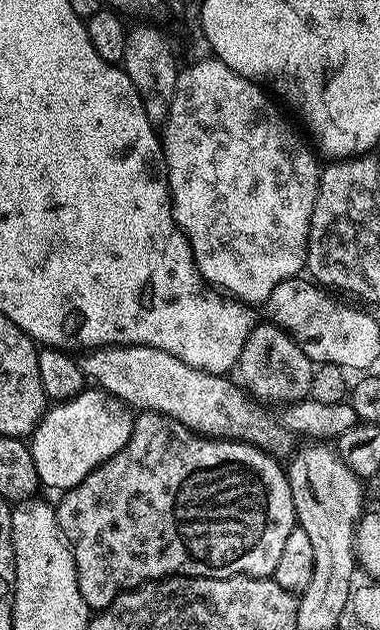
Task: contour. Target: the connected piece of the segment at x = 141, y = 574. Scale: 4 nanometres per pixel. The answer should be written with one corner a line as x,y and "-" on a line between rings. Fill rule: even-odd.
141,410
136,413
133,421
133,433
131,438
127,442
127,446
123,446
123,450
119,450
119,454
115,454
107,462
103,462
95,470
91,470
91,474
87,474
87,478
83,478
83,482
79,482
79,486
70,488
68,492
64,493
60,497
61,501
56,501
55,507
57,510
57,521
59,526
63,530
66,540
69,542
69,548
73,551
73,557
75,558
75,570
77,571
77,577
79,578
79,592
83,594
83,602
87,602
87,606
91,610
100,610
106,608
111,601
120,594
120,592
126,592
132,588
138,588
140,584
147,584
155,580
163,580
167,576
202,576
203,578
231,578
232,576
268,576
272,577
276,564
281,557
283,546
287,543
287,537
291,535
291,530
298,527
297,515
295,514
295,506
293,505
293,499
291,498
291,486
289,485
289,477
286,469
281,468
277,464
278,461
274,459
270,453
256,448
253,444
247,444
244,440
227,440
224,438
214,438
212,436
202,436
193,432
187,426
183,426
175,418
165,416
162,412
151,412
148,410

